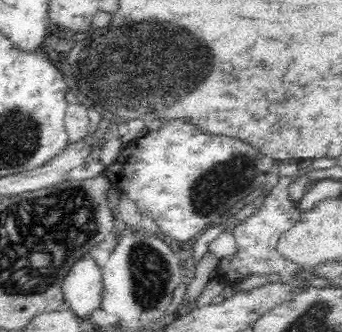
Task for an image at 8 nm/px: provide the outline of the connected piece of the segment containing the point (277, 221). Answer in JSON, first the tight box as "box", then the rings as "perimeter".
{"box":[214,176,307,287],"perimeter":[[[282,176],[268,193],[264,202],[252,215],[244,217],[238,225],[232,229],[231,233],[236,241],[236,253],[219,259],[215,267],[214,279],[218,283],[223,283],[225,287],[235,286],[241,281],[246,281],[250,277],[266,277],[266,275],[280,275],[279,284],[286,286],[296,282],[298,273],[306,271],[307,268],[299,263],[294,263],[290,258],[282,257],[276,249],[278,237],[292,228],[300,221],[302,211],[299,204],[294,202],[290,193],[286,193],[288,183],[295,179]]]}

